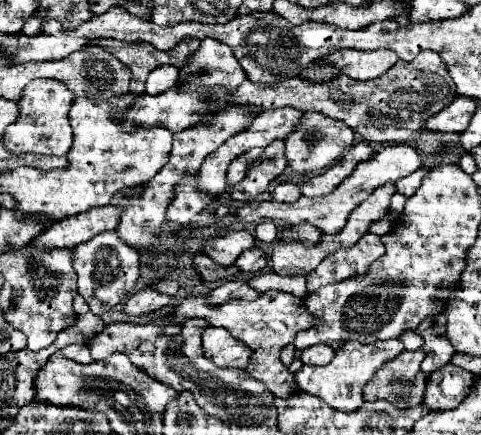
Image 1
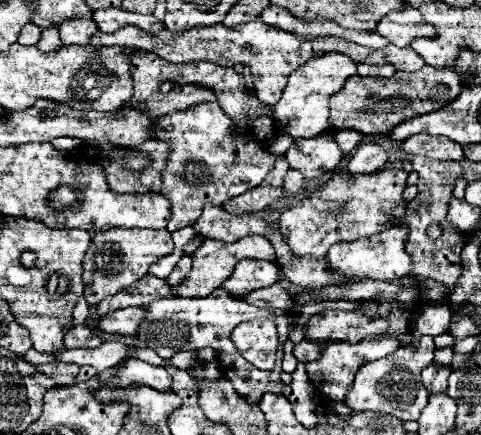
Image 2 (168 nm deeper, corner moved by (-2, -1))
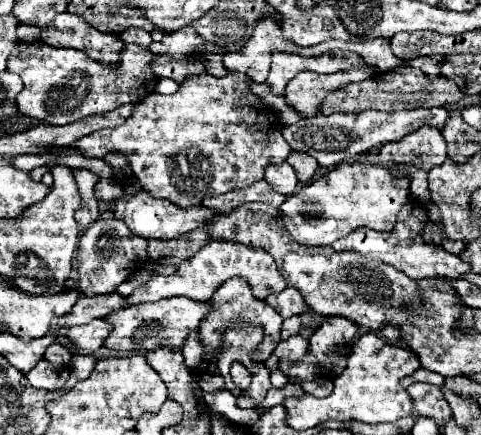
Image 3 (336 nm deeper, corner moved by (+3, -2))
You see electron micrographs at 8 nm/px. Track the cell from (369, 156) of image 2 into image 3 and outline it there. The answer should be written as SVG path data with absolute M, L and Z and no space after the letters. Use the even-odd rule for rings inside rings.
M423 125L421 129L405 135L401 141L383 145L377 159L383 165L411 163L423 171L429 171L447 159L447 143L439 129Z

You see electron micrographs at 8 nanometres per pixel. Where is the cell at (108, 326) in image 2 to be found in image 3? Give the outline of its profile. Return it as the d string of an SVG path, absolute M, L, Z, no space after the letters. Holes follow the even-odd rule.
M95 319L83 327L71 327L67 331L67 337L75 341L77 347L83 349L83 353L91 355L103 345L103 339L107 339L109 333L111 333L111 323L107 323L107 319Z

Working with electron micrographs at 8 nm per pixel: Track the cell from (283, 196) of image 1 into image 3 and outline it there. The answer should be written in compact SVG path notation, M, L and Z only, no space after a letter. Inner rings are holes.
M289 163L281 165L269 165L265 169L265 181L271 183L271 187L283 195L291 195L297 189L297 175L295 169L291 169Z

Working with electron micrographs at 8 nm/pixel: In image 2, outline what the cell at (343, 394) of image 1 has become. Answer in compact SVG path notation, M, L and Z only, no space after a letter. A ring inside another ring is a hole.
M380 336L362 338L358 344L328 342L328 344L320 346L320 358L306 364L306 372L308 372L308 378L316 386L318 392L322 392L322 394L326 394L328 398L334 398L334 400L344 400L344 390L348 390L348 386L352 384L352 378L354 378L356 370L364 362L382 358L384 354L390 354L396 348L400 348L400 340L398 338L386 338L386 336L384 338L380 338Z

